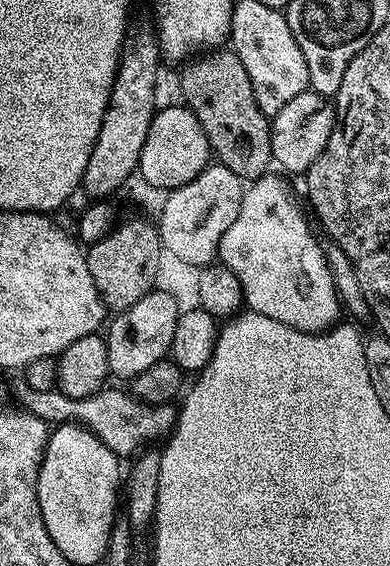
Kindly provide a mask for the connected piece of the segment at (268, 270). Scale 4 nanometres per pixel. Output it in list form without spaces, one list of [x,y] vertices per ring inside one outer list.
[[[267,173],[245,188],[236,222],[221,237],[218,257],[221,264],[230,268],[241,281],[243,302],[251,312],[267,315],[305,333],[320,333],[339,320],[342,304],[335,289],[334,276],[327,265],[325,248],[312,233],[295,195],[284,181],[286,179],[276,175]]]

